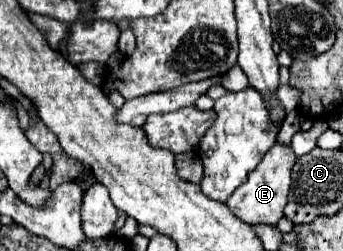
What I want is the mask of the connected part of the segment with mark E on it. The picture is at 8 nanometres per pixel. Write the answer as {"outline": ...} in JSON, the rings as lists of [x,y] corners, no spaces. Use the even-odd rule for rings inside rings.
{"outline":[[[275,144],[265,154],[265,158],[261,160],[261,164],[249,174],[247,182],[241,184],[231,194],[231,198],[227,200],[227,206],[233,210],[233,214],[237,214],[243,222],[247,222],[251,226],[257,226],[257,224],[271,224],[271,226],[275,226],[279,222],[279,218],[283,216],[283,208],[287,204],[293,162],[295,162],[293,150],[289,146]]]}

